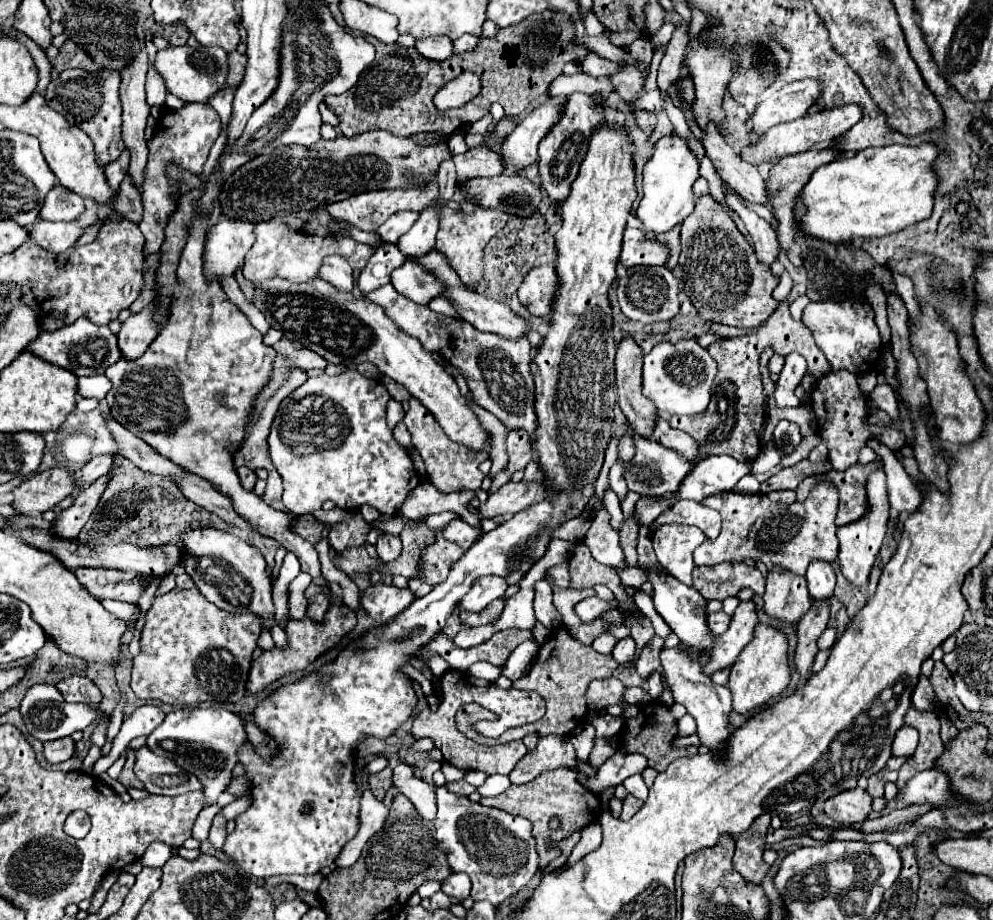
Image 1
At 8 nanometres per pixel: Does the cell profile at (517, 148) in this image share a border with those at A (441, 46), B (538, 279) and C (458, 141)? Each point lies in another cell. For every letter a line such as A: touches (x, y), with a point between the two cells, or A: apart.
A: apart
B: apart
C: apart

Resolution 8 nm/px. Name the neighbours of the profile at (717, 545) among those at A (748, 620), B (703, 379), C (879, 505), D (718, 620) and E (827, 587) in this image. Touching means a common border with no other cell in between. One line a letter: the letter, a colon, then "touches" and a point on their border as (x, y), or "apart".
A: apart
B: apart
C: touches (837, 542)
D: apart
E: touches (816, 559)

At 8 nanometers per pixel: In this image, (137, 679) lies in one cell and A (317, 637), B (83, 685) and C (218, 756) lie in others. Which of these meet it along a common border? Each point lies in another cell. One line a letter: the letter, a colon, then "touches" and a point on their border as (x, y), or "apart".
A: touches (247, 678)
B: apart
C: touches (199, 705)

